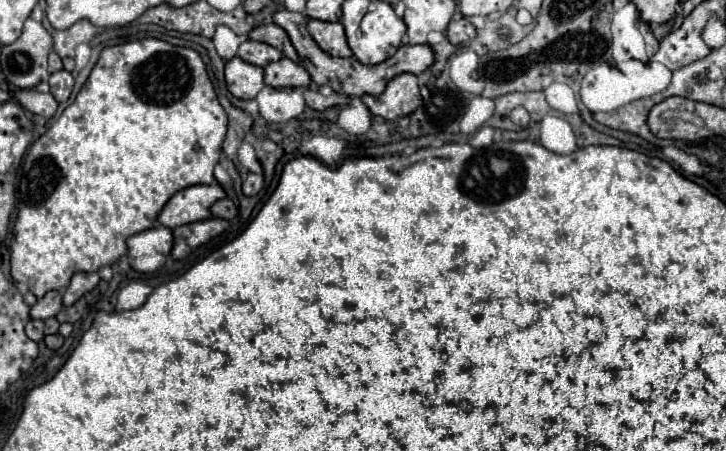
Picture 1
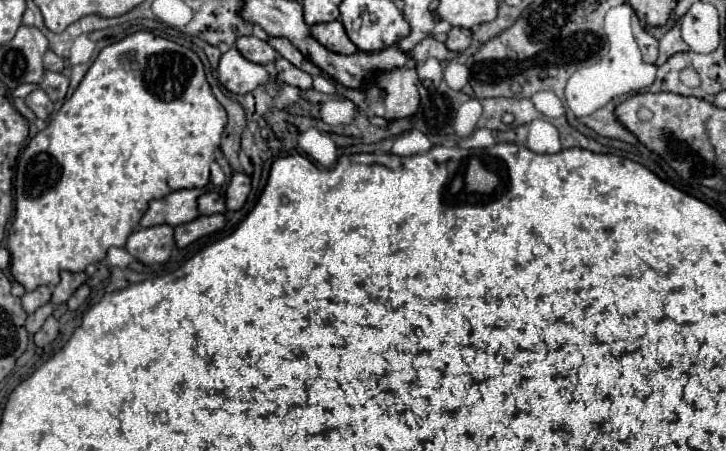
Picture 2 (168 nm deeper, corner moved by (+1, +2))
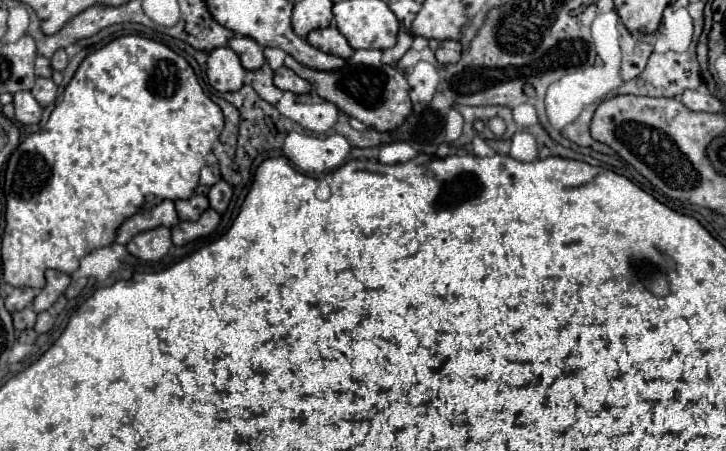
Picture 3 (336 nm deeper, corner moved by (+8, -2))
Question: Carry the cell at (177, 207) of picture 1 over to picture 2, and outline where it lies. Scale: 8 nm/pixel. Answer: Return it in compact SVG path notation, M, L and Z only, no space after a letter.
M200 188L192 190L176 190L170 192L162 200L152 200L146 214L140 220L140 226L156 226L156 224L186 224L198 216L198 198L204 194Z

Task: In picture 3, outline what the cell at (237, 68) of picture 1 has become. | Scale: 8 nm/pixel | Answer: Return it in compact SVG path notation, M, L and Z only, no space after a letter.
M221 46L207 58L207 78L217 92L235 92L243 86L245 70L241 68L239 56L229 46Z

